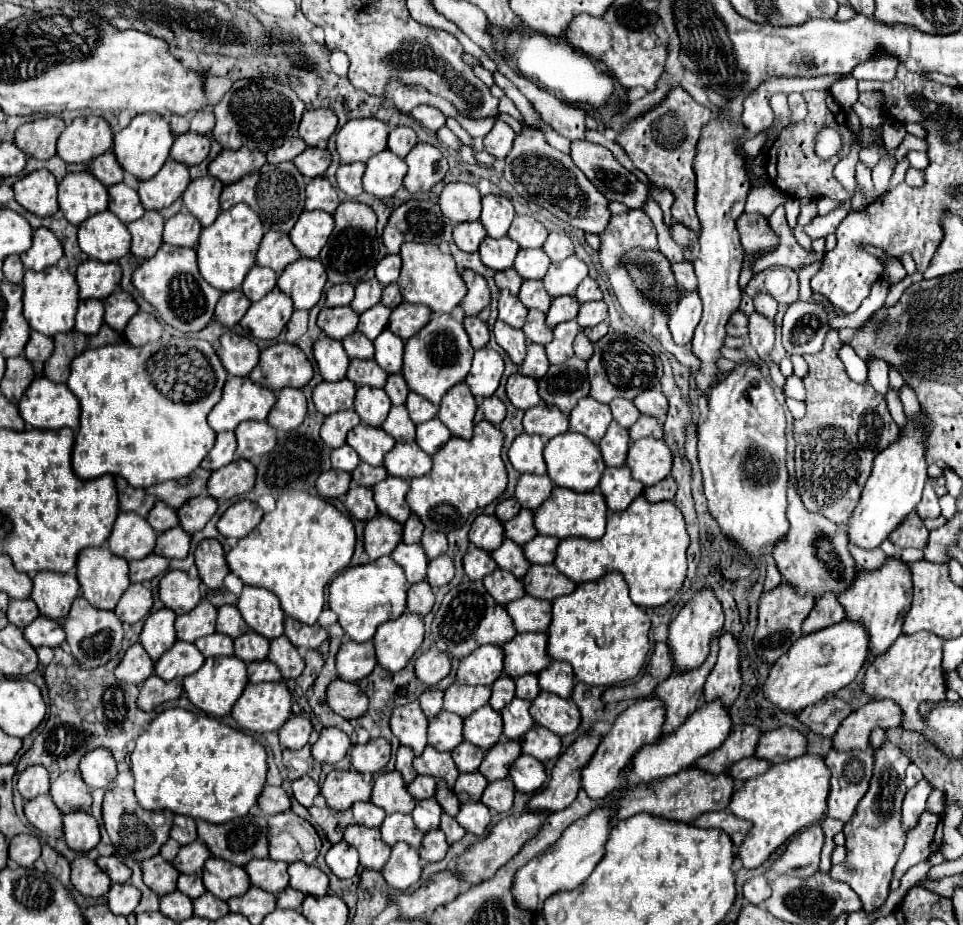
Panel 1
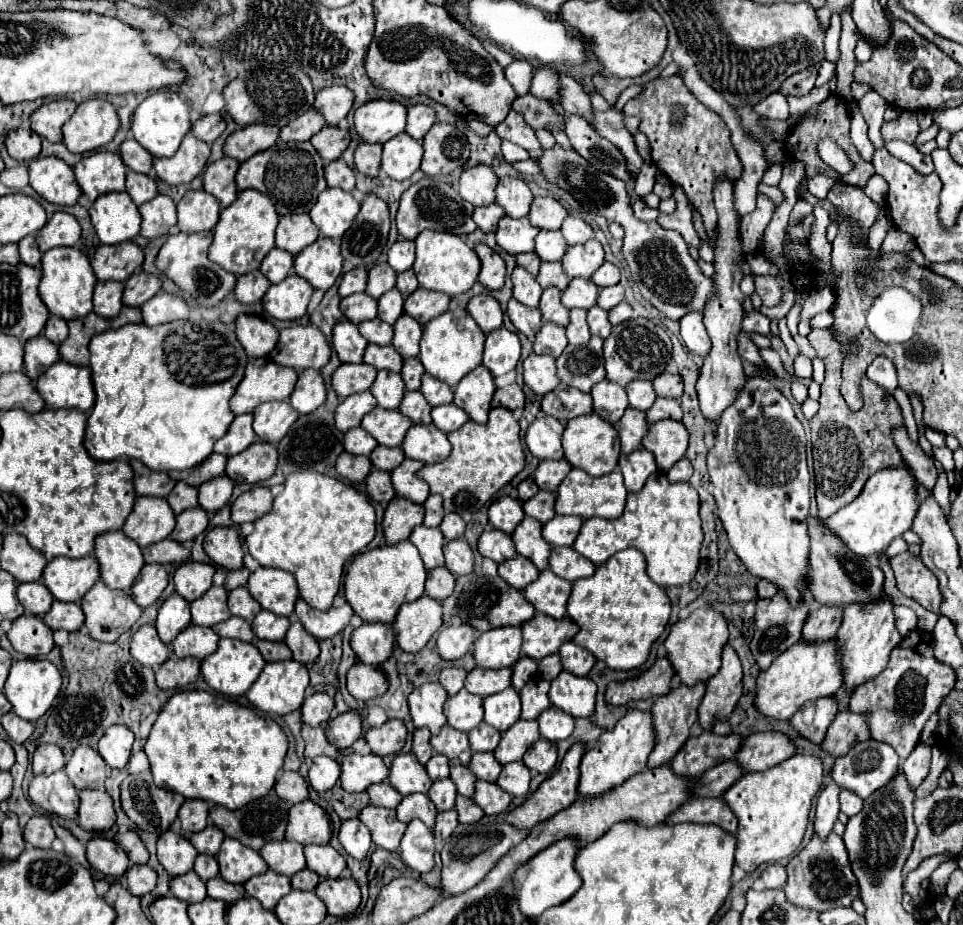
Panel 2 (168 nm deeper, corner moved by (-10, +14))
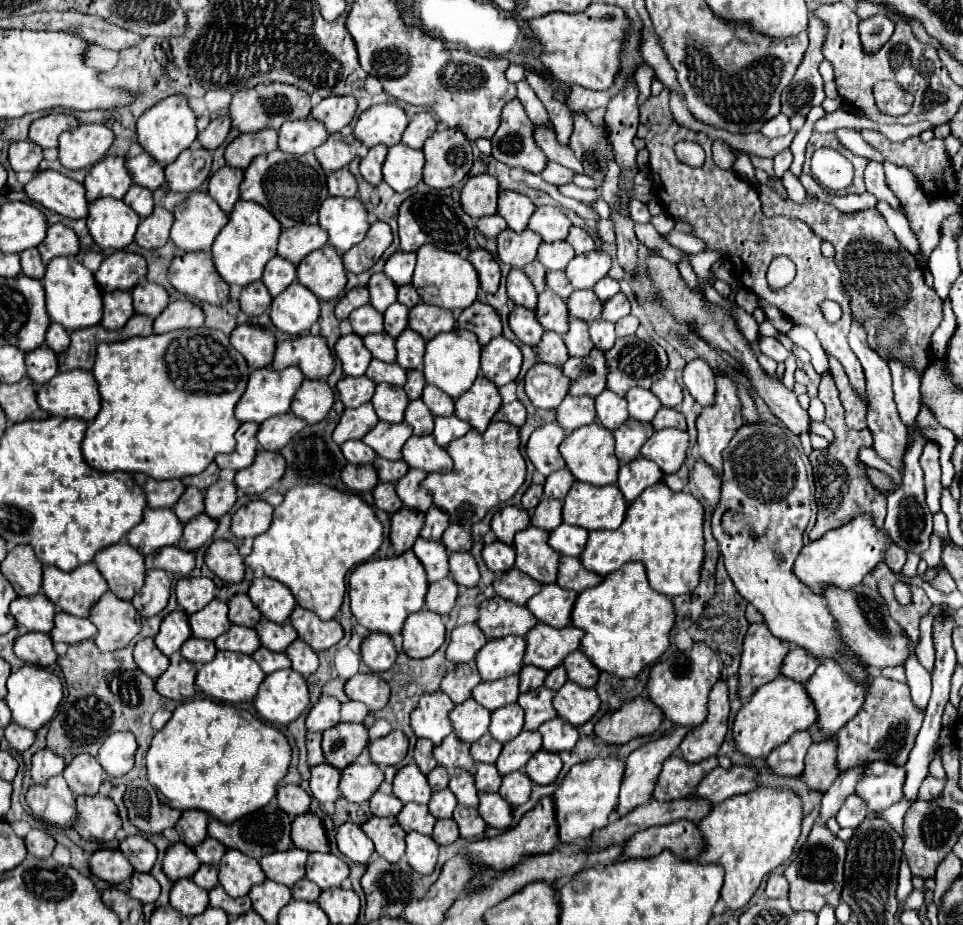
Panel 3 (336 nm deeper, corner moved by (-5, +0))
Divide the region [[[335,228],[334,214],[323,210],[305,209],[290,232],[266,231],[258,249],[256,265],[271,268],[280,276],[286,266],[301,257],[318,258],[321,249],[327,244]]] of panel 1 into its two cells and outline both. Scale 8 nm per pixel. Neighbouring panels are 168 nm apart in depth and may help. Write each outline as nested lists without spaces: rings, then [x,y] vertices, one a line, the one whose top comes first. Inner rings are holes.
[[[305,209],[289,236],[302,257],[318,258],[335,228],[334,214]]]
[[[266,231],[258,249],[256,265],[271,268],[280,276],[286,266],[301,257],[302,254],[294,246],[289,233]]]

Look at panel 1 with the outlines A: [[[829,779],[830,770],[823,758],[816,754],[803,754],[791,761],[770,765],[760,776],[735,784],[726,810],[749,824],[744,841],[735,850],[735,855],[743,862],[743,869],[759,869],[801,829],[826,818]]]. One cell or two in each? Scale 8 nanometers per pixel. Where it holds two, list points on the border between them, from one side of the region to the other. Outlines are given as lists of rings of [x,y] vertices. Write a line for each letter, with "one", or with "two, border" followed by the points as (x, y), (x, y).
A: one

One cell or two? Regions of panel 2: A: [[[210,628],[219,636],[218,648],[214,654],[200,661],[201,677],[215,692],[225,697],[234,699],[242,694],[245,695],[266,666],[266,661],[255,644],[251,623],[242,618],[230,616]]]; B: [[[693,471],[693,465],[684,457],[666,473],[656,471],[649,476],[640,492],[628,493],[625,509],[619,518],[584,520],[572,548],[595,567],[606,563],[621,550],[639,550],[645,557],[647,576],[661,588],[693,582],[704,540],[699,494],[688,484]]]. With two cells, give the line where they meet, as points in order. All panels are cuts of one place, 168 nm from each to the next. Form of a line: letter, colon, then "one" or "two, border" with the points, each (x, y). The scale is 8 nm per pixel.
A: two, border (219, 639), (221, 637), (230, 637), (254, 642)
B: two, border (666, 473), (666, 477), (671, 482), (687, 482)

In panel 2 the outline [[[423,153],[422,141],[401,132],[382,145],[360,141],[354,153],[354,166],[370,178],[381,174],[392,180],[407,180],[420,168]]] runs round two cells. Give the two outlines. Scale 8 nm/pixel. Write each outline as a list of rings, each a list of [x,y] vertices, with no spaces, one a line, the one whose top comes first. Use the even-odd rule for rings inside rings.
[[[401,132],[382,144],[380,174],[392,180],[407,180],[420,168],[424,148],[422,141]]]
[[[360,141],[354,153],[354,166],[356,170],[370,178],[380,175],[382,157],[382,145],[379,143],[369,144]]]

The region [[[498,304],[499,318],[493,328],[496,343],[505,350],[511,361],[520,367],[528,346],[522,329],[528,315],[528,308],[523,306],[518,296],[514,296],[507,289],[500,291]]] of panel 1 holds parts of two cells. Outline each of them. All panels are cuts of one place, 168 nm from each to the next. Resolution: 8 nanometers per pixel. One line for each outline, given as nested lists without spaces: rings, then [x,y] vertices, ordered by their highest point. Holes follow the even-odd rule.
[[[503,289],[500,291],[498,304],[499,321],[506,322],[513,328],[522,329],[528,315],[528,308],[523,306],[518,296]]]
[[[496,320],[493,334],[495,335],[496,343],[505,350],[517,366],[523,362],[526,356],[528,341],[523,333],[523,329],[513,328],[506,322]]]

